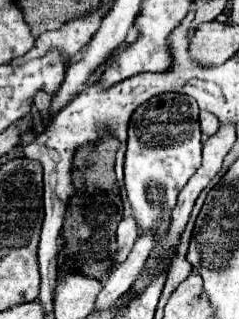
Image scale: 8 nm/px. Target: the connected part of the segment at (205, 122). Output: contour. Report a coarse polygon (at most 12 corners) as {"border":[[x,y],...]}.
{"border":[[200,111],[200,127],[204,137],[218,131],[216,115]]}

